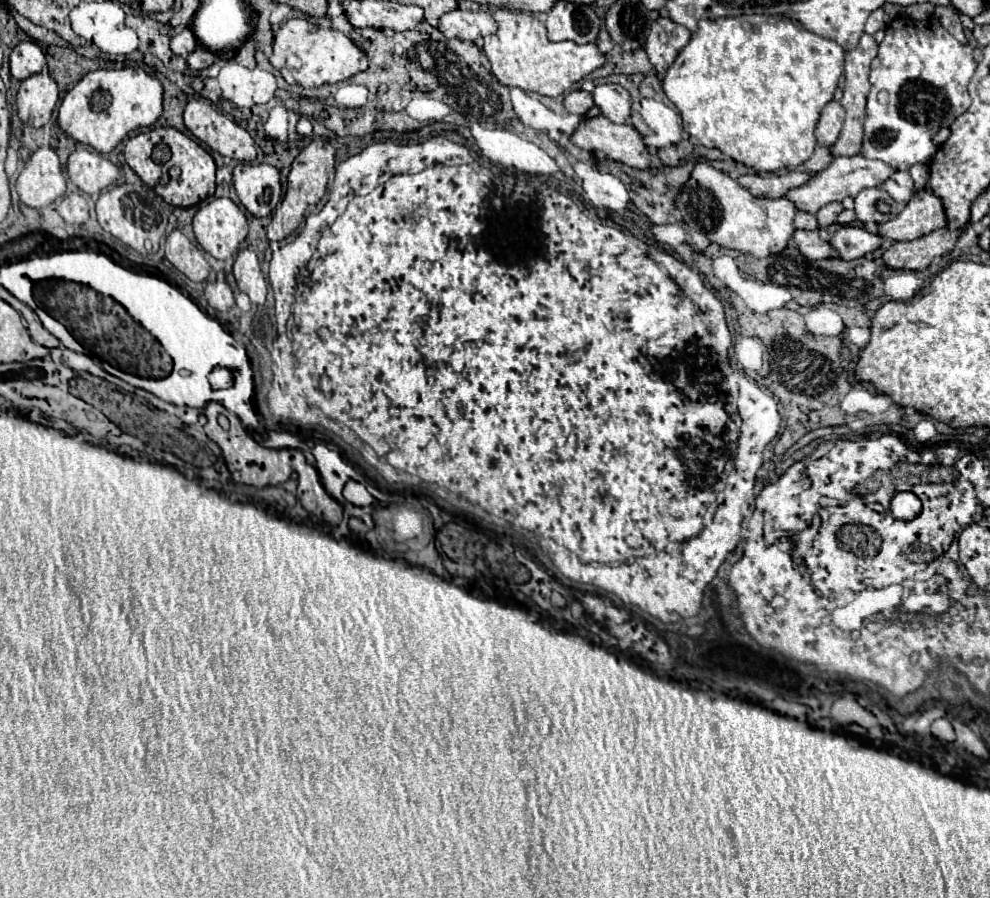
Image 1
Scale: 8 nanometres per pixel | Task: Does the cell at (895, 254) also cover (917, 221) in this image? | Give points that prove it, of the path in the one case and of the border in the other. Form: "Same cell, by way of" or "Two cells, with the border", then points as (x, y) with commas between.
Two cells, with the border (888, 243), (915, 241), (922, 237), (922, 235), (928, 235), (928, 233), (946, 226)

